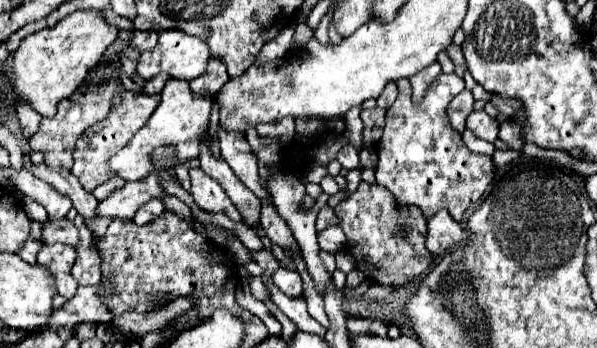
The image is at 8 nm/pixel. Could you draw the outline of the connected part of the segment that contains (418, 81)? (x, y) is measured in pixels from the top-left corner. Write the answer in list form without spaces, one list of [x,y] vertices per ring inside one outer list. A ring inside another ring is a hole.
[[[434,62],[434,64],[430,64],[430,66],[422,68],[422,72],[416,72],[416,74],[410,78],[414,102],[422,100],[422,96],[424,96],[426,88],[434,82],[434,78],[436,78],[440,72],[442,72],[442,70],[440,70],[440,64],[438,64],[438,62]]]

